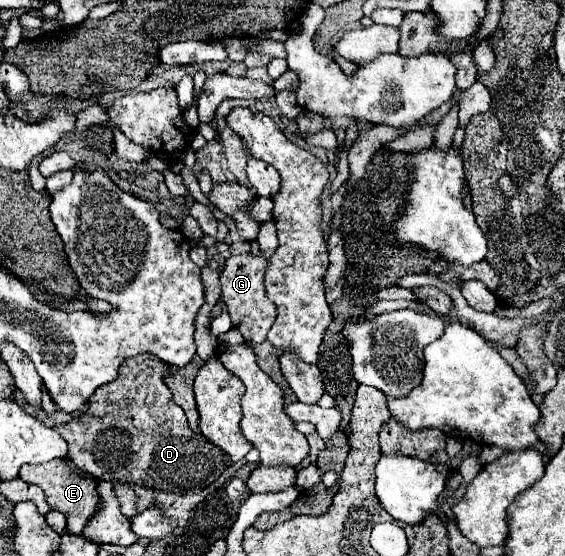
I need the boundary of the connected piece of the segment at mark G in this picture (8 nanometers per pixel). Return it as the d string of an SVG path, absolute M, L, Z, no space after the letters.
M238 254L230 256L220 270L220 300L226 304L228 314L232 318L234 328L238 328L246 340L246 344L258 344L266 340L266 334L270 326L276 320L276 306L264 292L264 272L266 272L266 260L262 254Z

